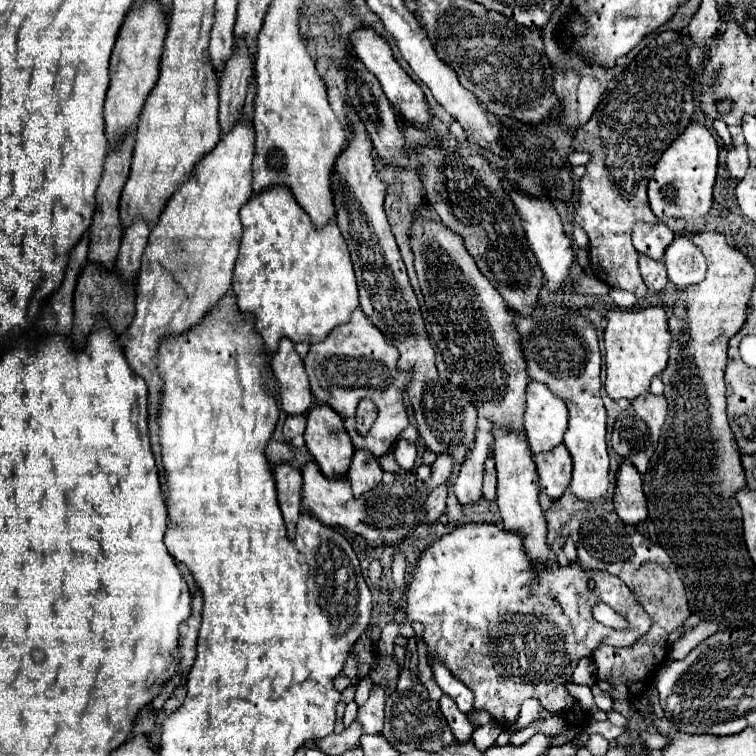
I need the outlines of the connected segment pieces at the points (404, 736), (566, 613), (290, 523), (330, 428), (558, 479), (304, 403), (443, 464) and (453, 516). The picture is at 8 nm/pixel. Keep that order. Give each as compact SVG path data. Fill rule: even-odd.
M407 668L401 670L401 674L399 674L397 690L391 696L387 696L383 736L395 748L399 748L399 752L409 752L409 750L417 750L417 748L427 750L427 752L439 752L439 748L455 742L455 736L453 736L443 712L439 710L439 704L429 698L427 688L421 682L419 684L411 682Z
M463 524L449 534L435 540L417 560L409 576L405 594L407 618L425 626L423 640L427 650L437 658L475 694L475 710L487 710L493 720L501 724L513 724L519 716L523 700L537 698L547 712L561 714L567 722L575 724L575 698L565 690L565 682L577 662L589 656L601 642L611 646L629 646L651 628L651 618L643 606L631 596L627 584L603 570L587 572L579 564L547 566L541 576L535 576L527 554L523 552L521 536L505 532L495 524ZM587 580L595 580L595 590L587 588ZM597 602L609 604L627 620L627 628L613 630L593 618L593 606Z
M279 464L273 470L279 506L287 524L287 536L295 538L295 524L301 514L301 472L293 464Z
M315 404L307 412L307 428L303 436L307 450L313 454L325 476L347 474L355 448L343 428L343 420L331 406Z
M565 444L555 446L551 452L541 452L535 456L541 492L547 494L551 500L563 496L571 482L571 454L567 452Z
M283 338L277 352L271 356L271 368L277 378L277 392L281 408L287 414L305 414L313 406L313 396L307 382L301 356L295 352L293 342Z
M443 452L443 456L437 456L437 460L433 462L433 472L431 472L431 476L425 480L427 490L433 490L435 486L447 482L449 476L451 476L451 472L453 472L453 464L455 464L455 462L451 460L451 456L445 456L445 454L447 454L447 452Z
M449 492L449 498L447 498L447 518L449 518L449 524L453 526L459 526L463 518L463 506L459 504L453 492Z

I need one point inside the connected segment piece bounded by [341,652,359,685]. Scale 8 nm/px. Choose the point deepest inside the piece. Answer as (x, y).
(350, 670)

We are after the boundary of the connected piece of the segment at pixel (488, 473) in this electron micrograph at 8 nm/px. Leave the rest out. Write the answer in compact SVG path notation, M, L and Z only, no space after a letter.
M487 458L487 462L485 462L485 482L483 482L483 496L487 500L495 500L495 486L497 486L495 460Z

